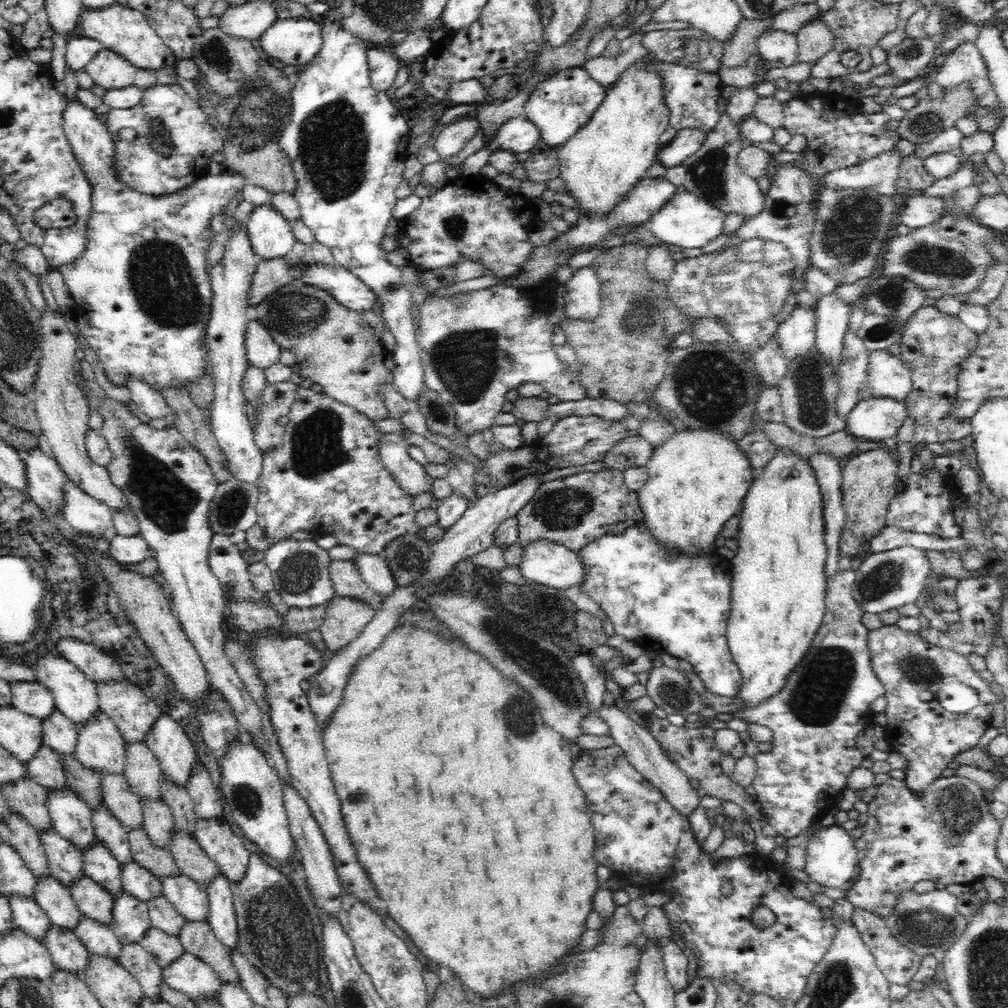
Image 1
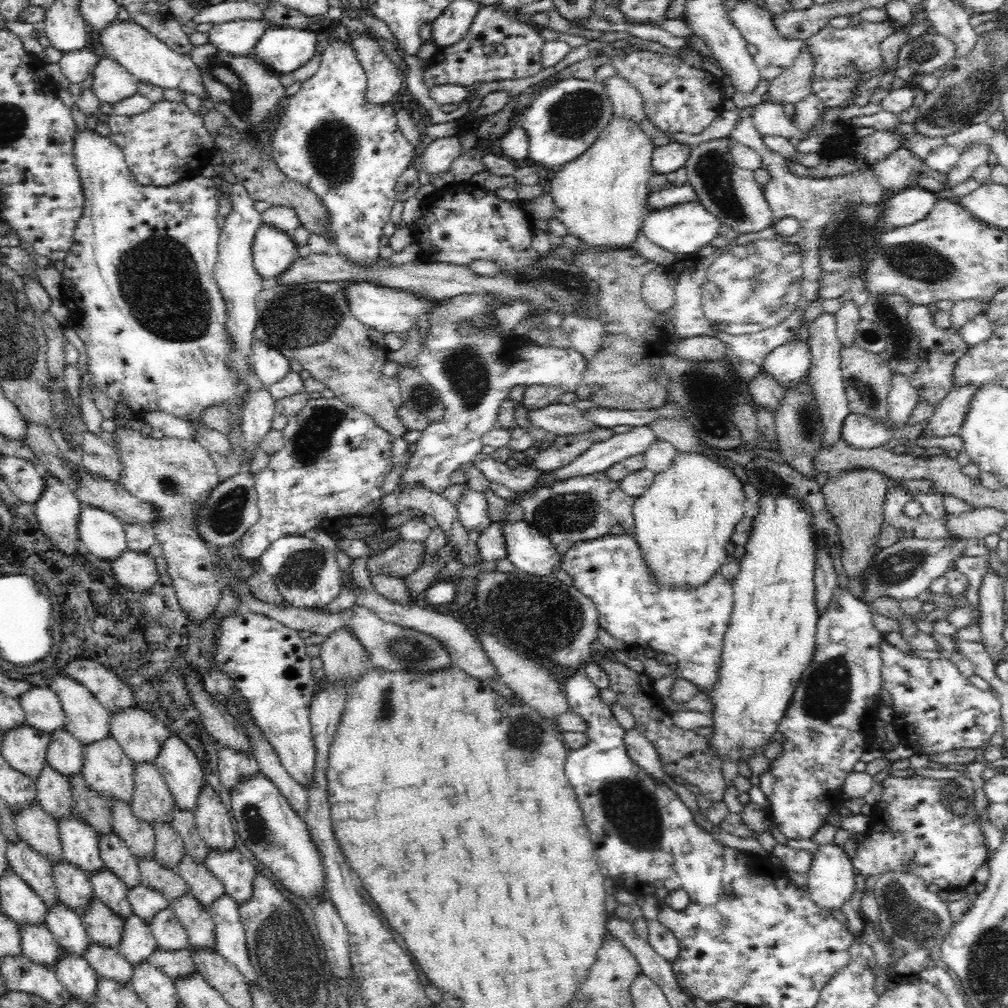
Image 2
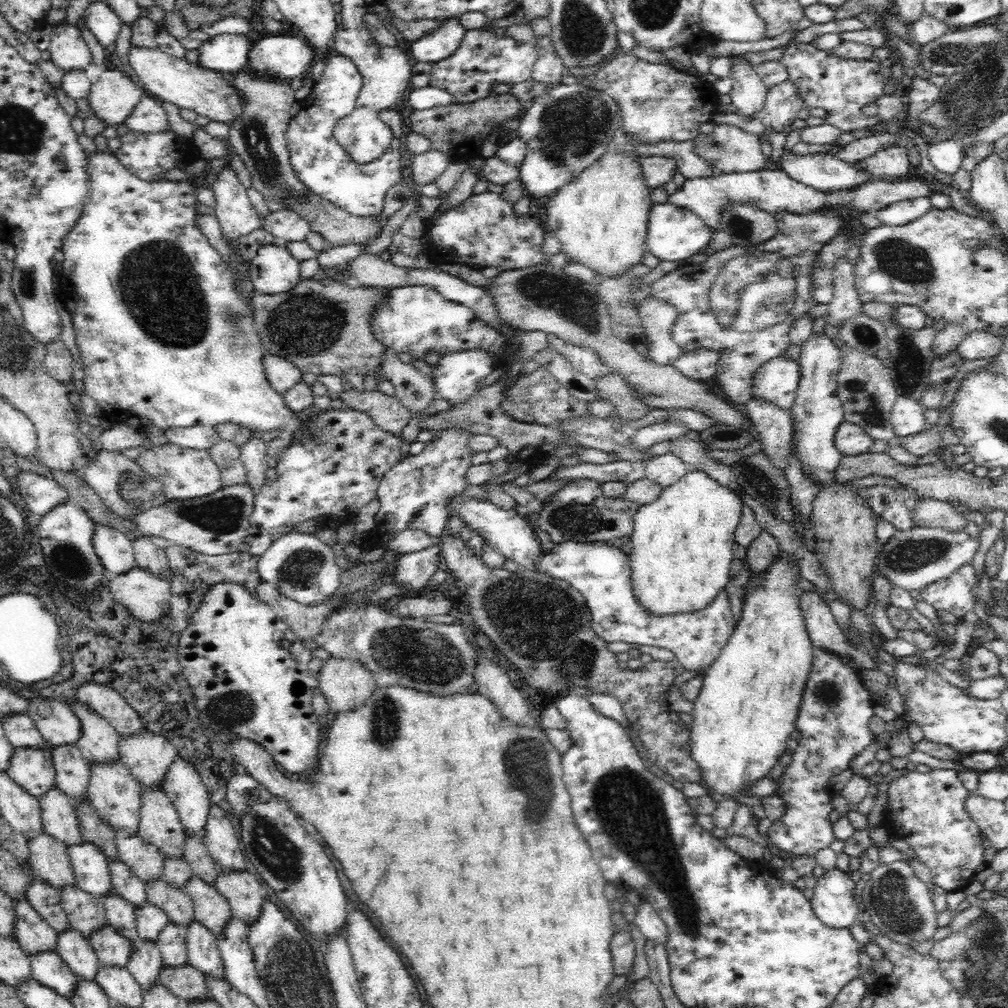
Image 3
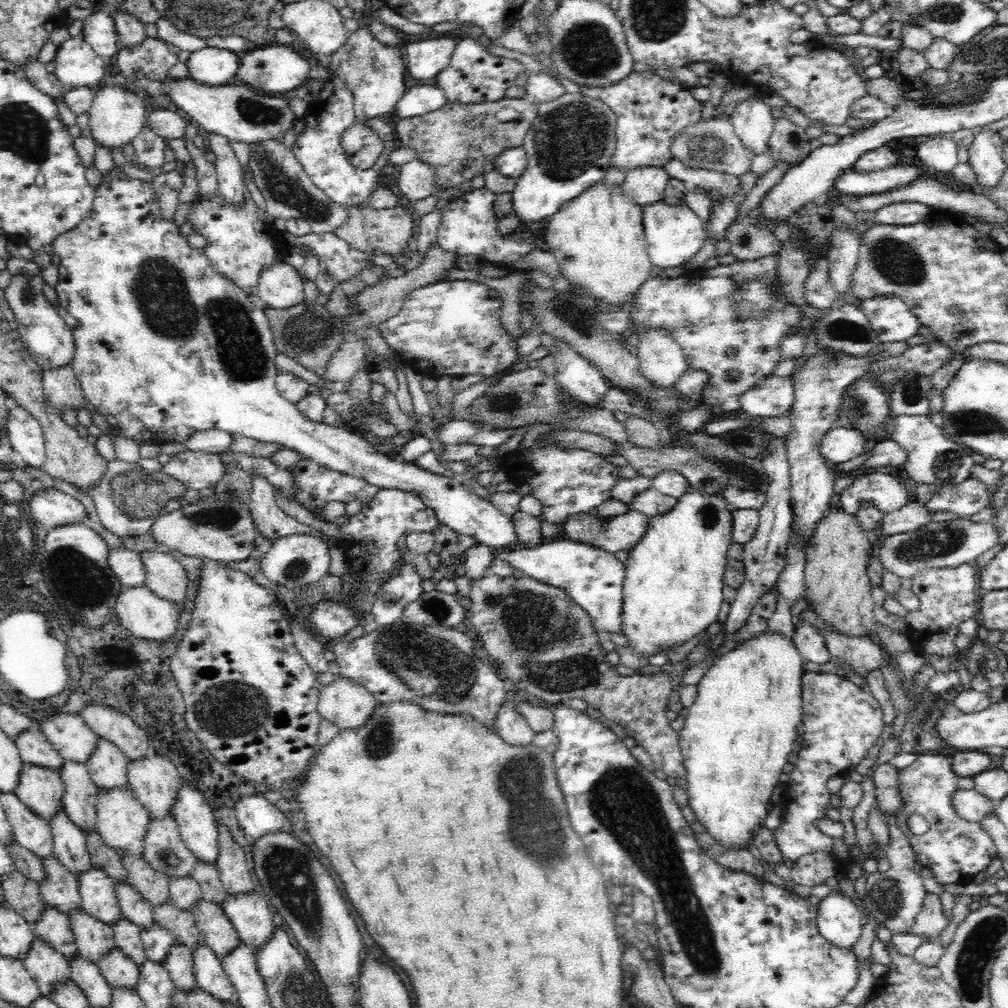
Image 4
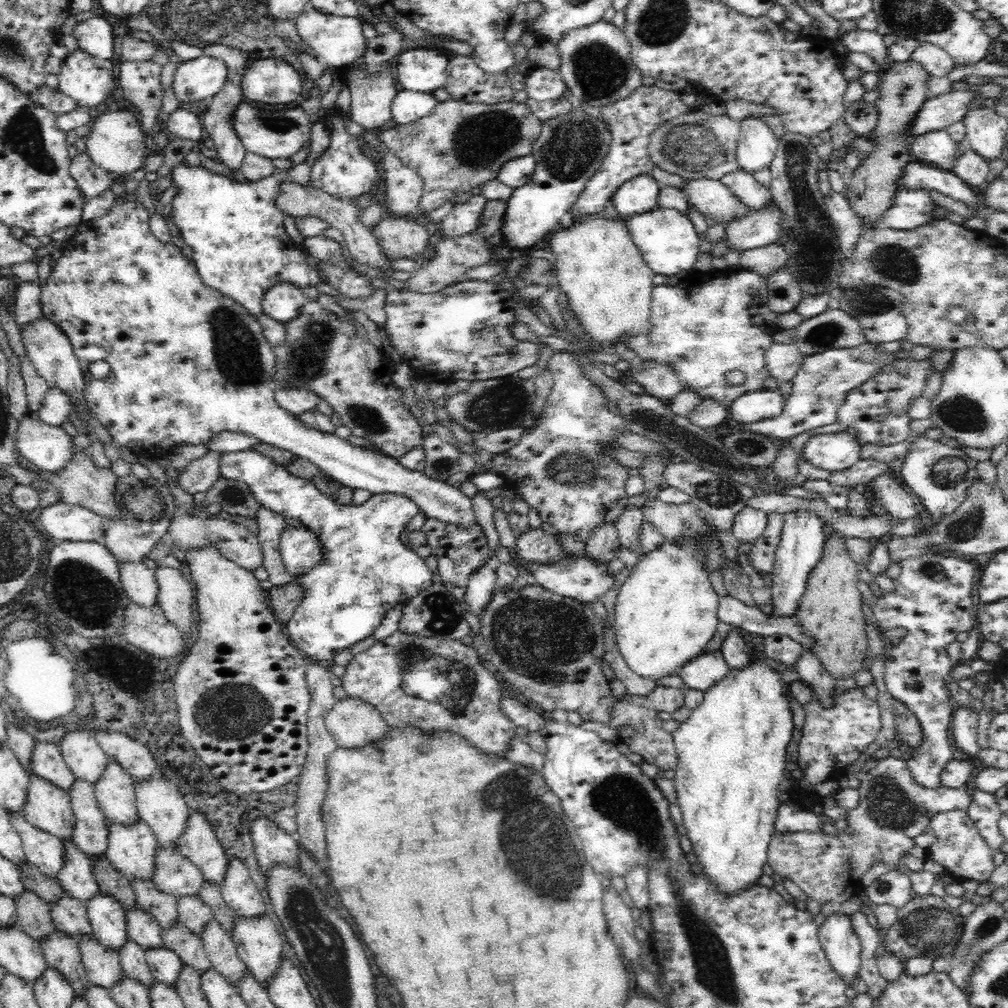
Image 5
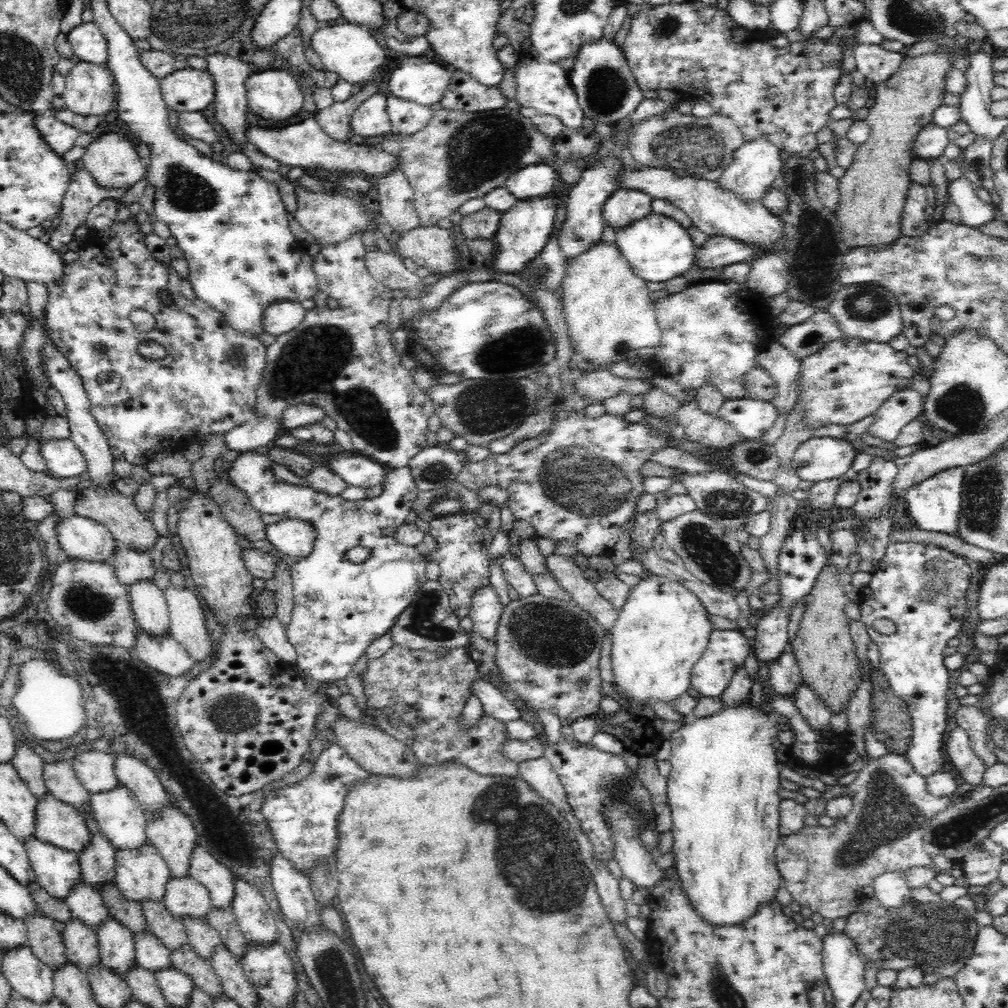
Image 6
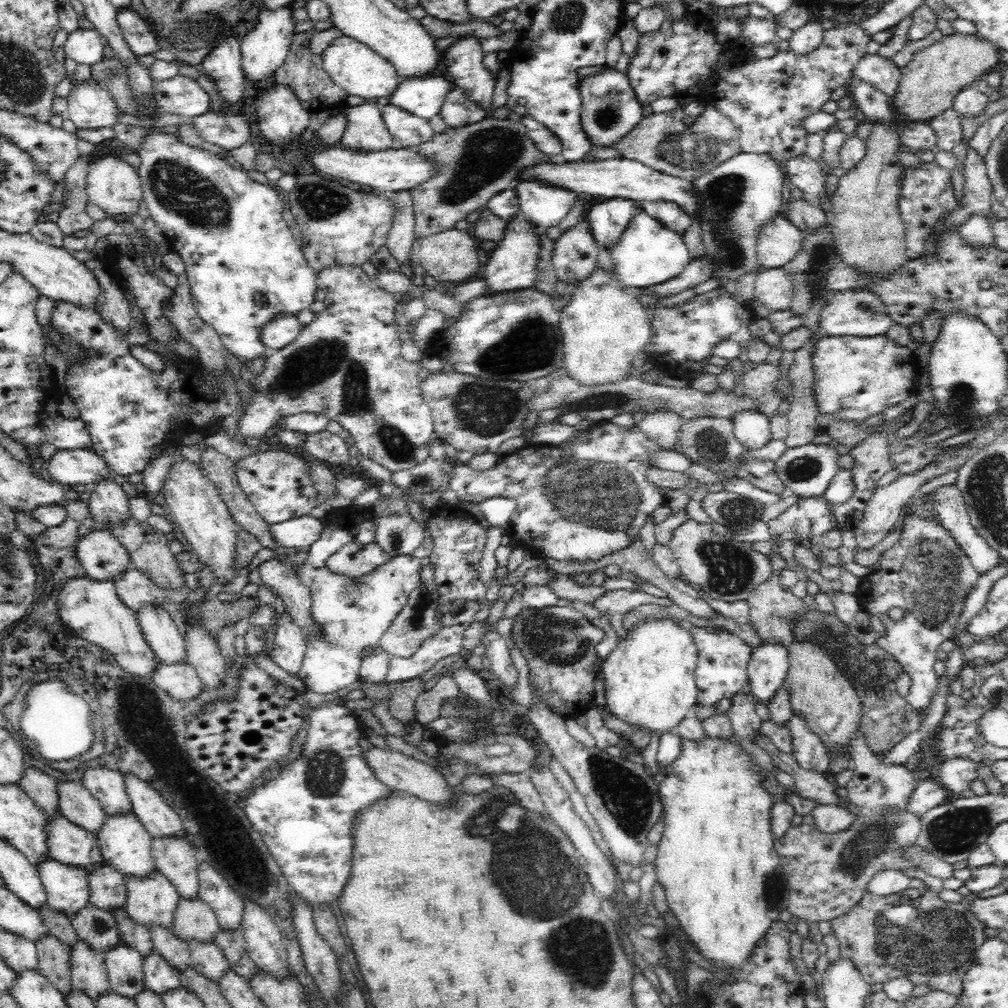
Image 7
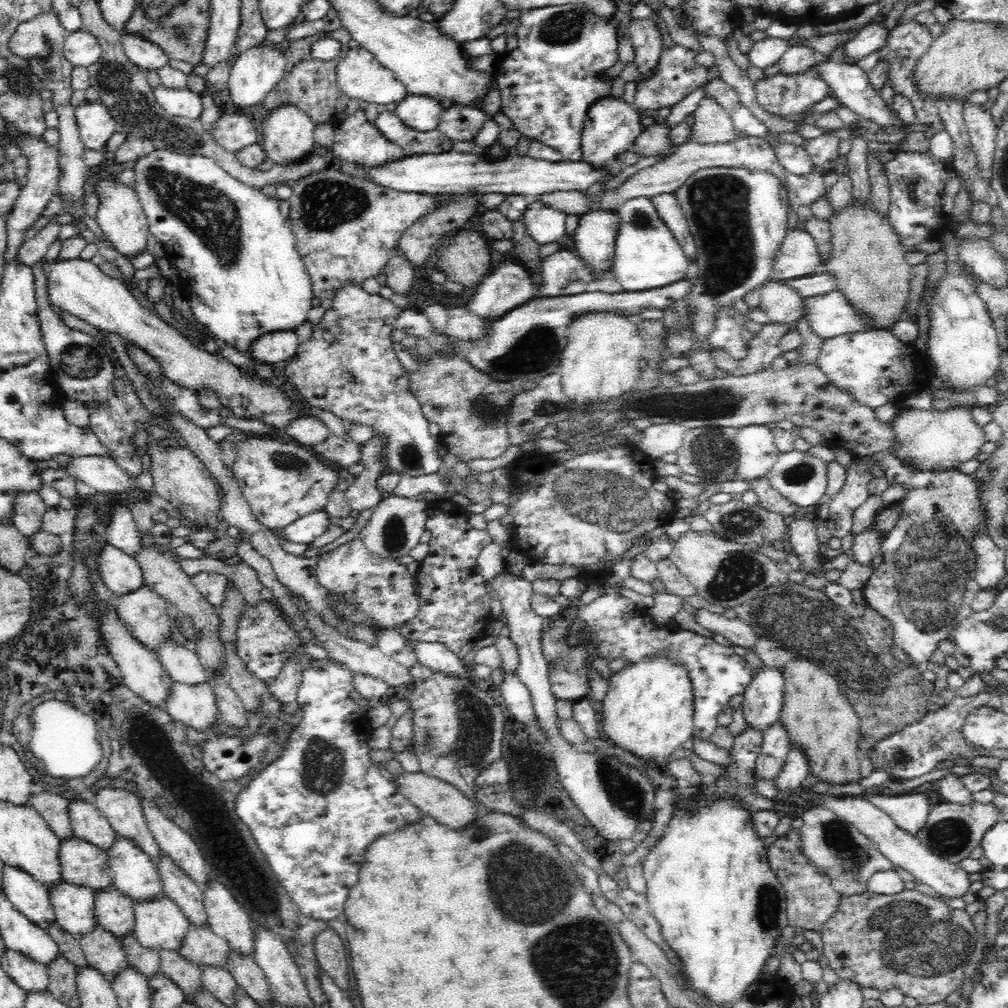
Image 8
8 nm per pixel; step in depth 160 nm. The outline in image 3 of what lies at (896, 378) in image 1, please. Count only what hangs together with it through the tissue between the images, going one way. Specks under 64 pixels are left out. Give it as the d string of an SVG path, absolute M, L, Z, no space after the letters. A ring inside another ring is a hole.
M899 394L895 400L890 423L898 436L922 434L930 425L924 418L924 407L910 395Z

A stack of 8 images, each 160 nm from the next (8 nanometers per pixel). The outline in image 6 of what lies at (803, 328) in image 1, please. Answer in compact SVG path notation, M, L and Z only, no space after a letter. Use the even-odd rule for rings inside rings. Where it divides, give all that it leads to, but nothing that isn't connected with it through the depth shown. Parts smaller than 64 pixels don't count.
M746 397L726 399L720 408L720 417L746 440L760 439L778 418L778 409L772 401Z

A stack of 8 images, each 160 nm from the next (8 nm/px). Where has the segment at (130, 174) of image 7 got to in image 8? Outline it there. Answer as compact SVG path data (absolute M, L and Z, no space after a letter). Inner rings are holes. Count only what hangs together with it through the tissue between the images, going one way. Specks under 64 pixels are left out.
M101 178L94 184L94 190L99 198L96 220L102 229L108 243L124 256L136 256L146 247L149 226L145 218L140 197L136 189L120 181Z

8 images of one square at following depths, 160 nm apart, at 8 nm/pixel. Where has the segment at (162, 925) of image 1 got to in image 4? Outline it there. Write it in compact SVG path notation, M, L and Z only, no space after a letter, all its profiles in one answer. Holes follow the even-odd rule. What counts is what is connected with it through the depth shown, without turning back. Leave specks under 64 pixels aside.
M177 941L170 946L164 968L168 970L173 984L183 992L190 992L196 988L197 981L193 969L193 955L191 950Z

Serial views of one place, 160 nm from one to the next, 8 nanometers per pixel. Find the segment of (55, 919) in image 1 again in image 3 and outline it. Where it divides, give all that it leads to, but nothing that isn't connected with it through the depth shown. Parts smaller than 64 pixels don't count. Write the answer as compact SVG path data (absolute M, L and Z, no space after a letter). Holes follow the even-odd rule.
M70 927L57 934L57 954L68 964L72 972L83 980L96 980L99 961L93 947L78 930Z

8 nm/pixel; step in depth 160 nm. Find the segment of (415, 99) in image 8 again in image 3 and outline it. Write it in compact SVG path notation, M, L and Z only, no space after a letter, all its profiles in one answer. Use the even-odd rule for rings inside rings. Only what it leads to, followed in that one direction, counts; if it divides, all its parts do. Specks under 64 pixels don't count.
M459 18L444 19L440 28L407 44L407 49L420 62L439 63L458 48L466 32Z

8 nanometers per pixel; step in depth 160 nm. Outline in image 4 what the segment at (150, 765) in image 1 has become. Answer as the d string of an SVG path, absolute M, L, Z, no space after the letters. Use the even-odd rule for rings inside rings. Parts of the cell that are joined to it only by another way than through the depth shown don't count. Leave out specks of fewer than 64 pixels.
M168 815L163 819L150 818L143 843L142 856L156 869L157 874L162 874L165 878L188 876L197 863L196 856L192 854L192 851L188 850L188 847L181 839L178 825L173 815Z

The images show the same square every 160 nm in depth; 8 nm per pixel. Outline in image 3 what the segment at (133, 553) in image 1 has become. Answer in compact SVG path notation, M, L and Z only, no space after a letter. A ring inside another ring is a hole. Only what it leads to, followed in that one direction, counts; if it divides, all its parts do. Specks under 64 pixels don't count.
M144 568L109 578L108 590L116 602L128 606L130 614L144 622L156 622L170 608L170 583Z

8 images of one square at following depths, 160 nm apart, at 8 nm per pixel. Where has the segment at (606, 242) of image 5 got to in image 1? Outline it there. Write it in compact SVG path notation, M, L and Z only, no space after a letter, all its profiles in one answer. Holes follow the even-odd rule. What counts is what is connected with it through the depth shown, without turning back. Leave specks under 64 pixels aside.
M646 53L642 58L636 59L624 72L621 72L620 80L612 88L605 90L604 104L600 104L587 123L556 150L560 177L565 182L568 195L572 195L580 203L578 209L584 218L603 219L606 215L611 215L616 203L619 203L631 188L647 176L646 171L656 162L658 151L663 146L659 138L669 127L669 112L662 100L661 80L644 64L649 55L652 56Z

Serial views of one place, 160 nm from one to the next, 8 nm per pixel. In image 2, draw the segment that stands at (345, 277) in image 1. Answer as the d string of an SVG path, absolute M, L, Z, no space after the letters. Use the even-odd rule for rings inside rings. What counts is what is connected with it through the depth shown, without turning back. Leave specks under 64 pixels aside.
M348 281L345 285L341 284L343 291L347 293L347 301L351 307L351 313L360 323L372 327L374 330L380 330L380 333L394 332L399 338L406 338L408 330L418 322L420 314L426 314L431 311L432 300L427 297L419 296L418 293L406 292L403 289L382 287L368 282Z

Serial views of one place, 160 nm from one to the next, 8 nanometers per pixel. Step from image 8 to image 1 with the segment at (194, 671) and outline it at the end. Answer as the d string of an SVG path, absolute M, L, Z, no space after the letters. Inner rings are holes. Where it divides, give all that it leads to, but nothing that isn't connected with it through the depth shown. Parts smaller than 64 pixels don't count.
M66 477L64 486L64 518L73 526L79 534L88 536L104 536L110 540L114 534L112 524L112 510L103 504L92 499L86 492L83 492L76 483Z

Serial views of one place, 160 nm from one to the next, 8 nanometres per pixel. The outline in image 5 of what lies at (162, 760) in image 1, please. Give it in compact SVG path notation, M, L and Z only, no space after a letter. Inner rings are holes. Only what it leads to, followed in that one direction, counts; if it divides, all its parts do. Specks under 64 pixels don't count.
M198 810L190 811L187 827L179 836L177 847L184 858L200 869L206 881L221 886L229 861L226 851L213 826L206 821L206 815Z

